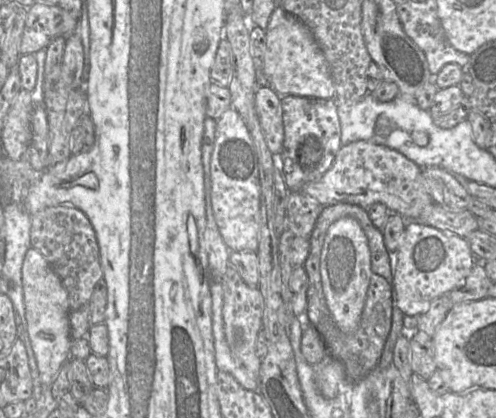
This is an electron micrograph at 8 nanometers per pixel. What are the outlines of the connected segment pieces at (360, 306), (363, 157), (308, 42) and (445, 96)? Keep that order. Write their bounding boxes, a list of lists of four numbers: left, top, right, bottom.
[[320,217,372,332],[300,140,434,221],[260,6,336,99],[429,85,471,129]]

